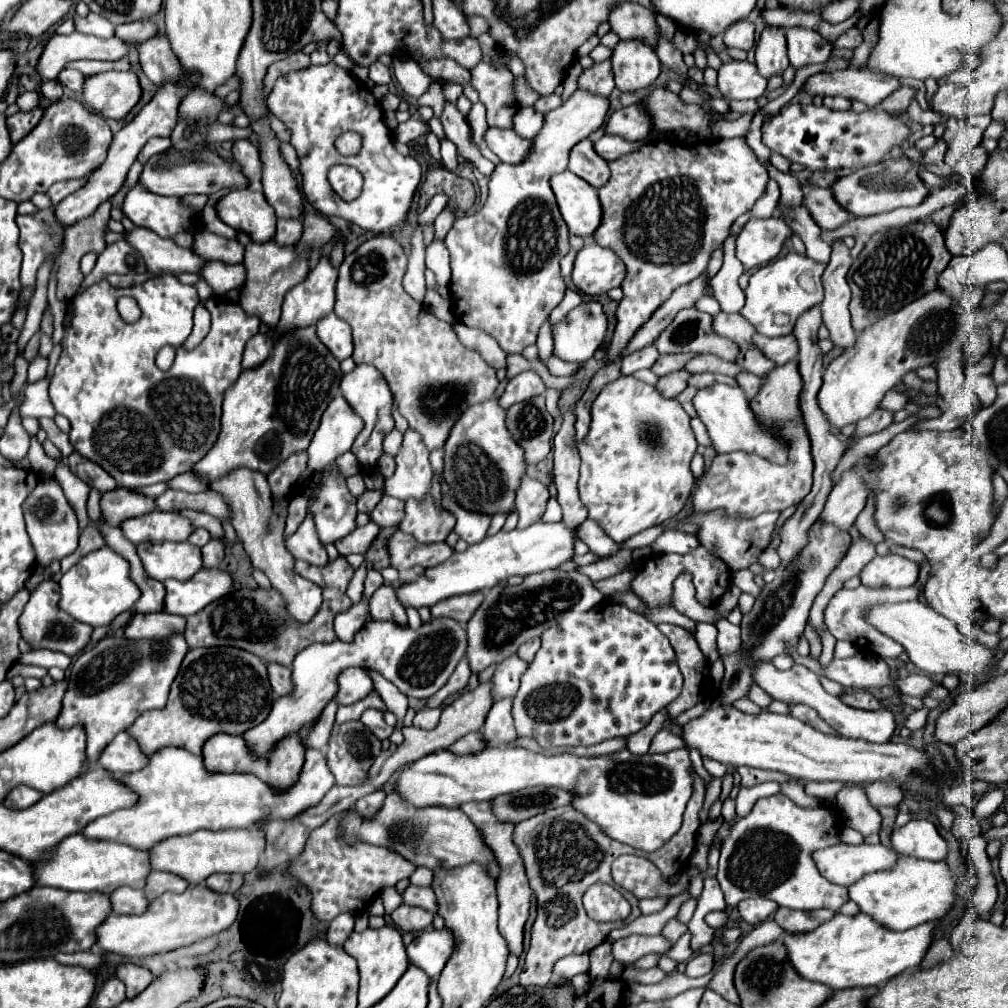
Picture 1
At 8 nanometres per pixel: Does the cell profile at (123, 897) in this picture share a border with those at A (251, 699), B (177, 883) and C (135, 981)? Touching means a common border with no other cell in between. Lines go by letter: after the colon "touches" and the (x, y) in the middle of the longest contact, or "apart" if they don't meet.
A: apart
B: touches (145, 895)
C: apart

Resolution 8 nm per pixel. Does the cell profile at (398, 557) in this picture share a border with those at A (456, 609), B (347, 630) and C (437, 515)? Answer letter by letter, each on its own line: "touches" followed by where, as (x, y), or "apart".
A: apart
B: apart
C: touches (417, 539)

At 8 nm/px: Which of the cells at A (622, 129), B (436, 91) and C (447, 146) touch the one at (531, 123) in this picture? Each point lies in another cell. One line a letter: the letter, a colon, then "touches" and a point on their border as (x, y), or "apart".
A: apart
B: apart
C: apart

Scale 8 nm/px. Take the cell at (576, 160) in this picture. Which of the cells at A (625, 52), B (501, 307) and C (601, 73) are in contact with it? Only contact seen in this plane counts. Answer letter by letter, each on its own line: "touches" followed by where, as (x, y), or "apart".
A: apart
B: touches (572, 147)
C: apart

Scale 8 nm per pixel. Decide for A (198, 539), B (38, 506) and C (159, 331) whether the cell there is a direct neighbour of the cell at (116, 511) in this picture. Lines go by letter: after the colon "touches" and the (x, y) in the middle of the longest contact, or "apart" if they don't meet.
A: apart
B: apart
C: touches (125, 486)

